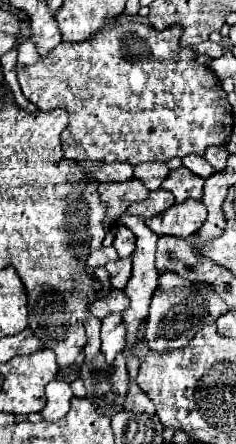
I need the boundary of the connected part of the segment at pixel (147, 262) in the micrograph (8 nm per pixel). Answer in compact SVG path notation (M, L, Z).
M123 212L121 216L119 216L119 222L123 224L123 226L127 226L133 234L135 234L135 238L137 238L137 242L135 242L135 250L133 250L133 254L131 254L131 258L133 258L133 272L131 272L131 278L129 278L129 282L127 282L127 286L123 288L123 292L129 296L129 300L131 300L131 304L129 304L129 308L123 312L123 322L127 324L127 346L133 346L135 344L135 332L137 332L137 328L139 328L139 322L143 320L143 318L147 318L147 310L149 310L149 304L151 304L151 296L153 296L153 292L155 292L155 288L157 288L157 270L155 270L155 246L157 246L157 238L159 236L155 236L155 232L151 232L149 228L147 228L147 224L145 224L145 220L141 218L141 216L133 216L133 214L127 214L127 212Z

